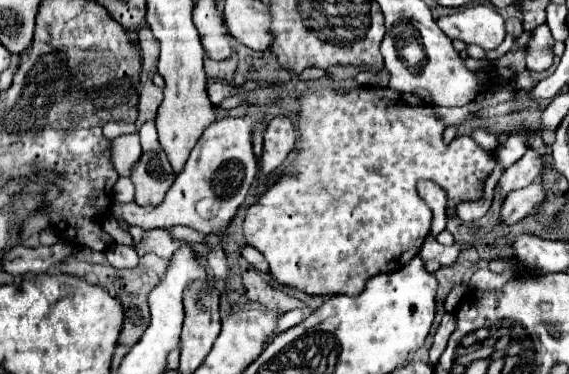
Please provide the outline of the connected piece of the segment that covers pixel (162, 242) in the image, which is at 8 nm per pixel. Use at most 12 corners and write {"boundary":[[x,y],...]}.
{"boundary":[[165,230],[145,232],[143,246],[137,254],[155,252],[160,258],[179,248],[179,242]]}

